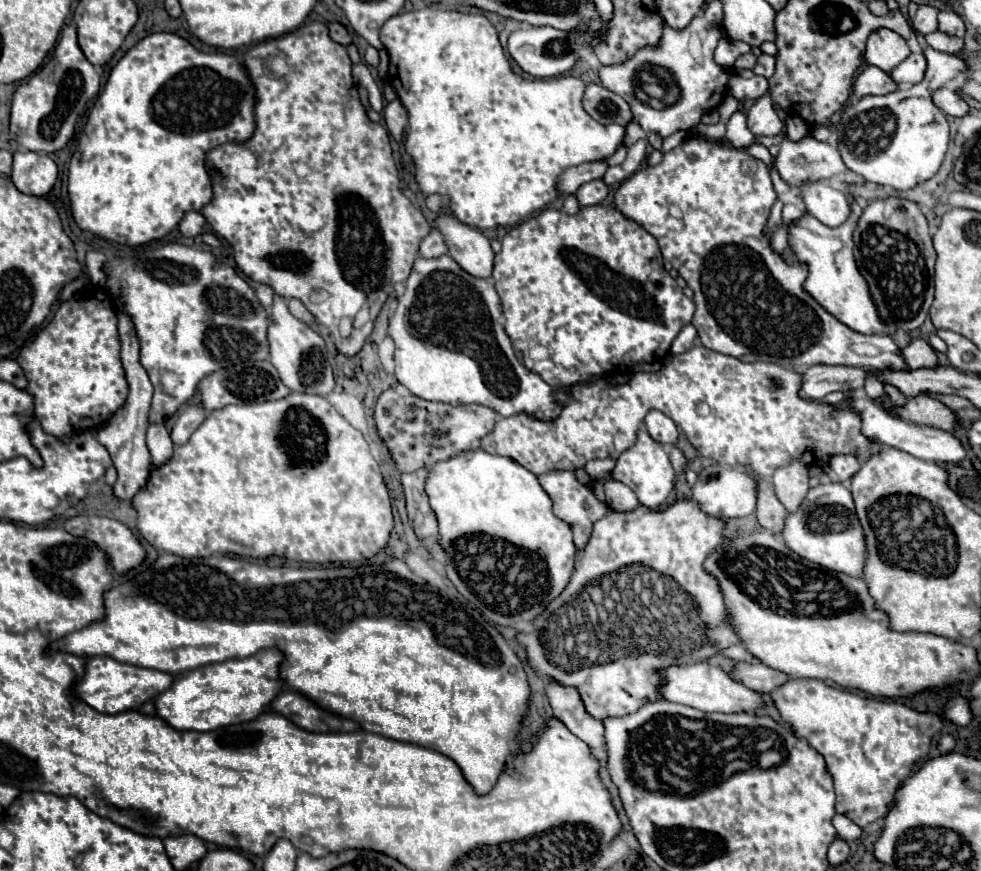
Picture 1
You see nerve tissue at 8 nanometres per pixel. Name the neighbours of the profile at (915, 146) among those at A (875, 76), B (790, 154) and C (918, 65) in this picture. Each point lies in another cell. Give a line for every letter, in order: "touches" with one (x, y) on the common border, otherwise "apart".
A: touches (878, 95)
B: touches (841, 157)
C: touches (925, 70)

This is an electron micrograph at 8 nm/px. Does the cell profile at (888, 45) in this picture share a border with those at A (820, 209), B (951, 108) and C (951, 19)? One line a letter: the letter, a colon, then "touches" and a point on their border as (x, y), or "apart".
A: apart
B: apart
C: apart

